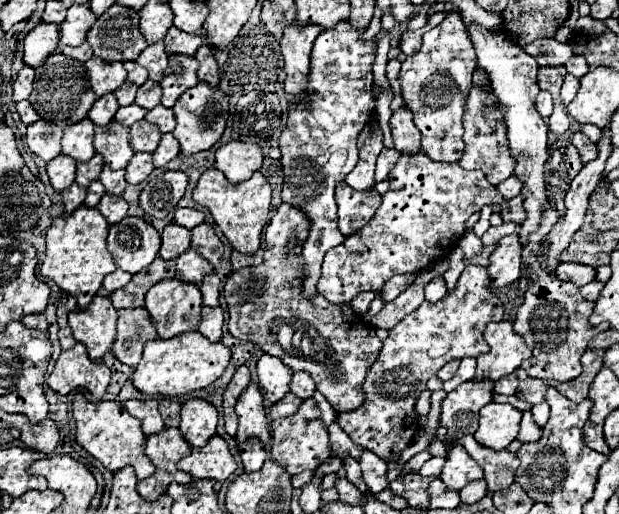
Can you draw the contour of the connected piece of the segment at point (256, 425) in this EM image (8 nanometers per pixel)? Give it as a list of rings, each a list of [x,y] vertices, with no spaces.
[[[252,382],[246,388],[246,392],[242,392],[242,396],[236,404],[236,414],[240,418],[238,434],[236,434],[238,444],[248,442],[250,438],[258,438],[258,442],[262,442],[262,446],[266,446],[270,440],[270,428],[268,428],[264,398],[262,398],[258,384]]]

